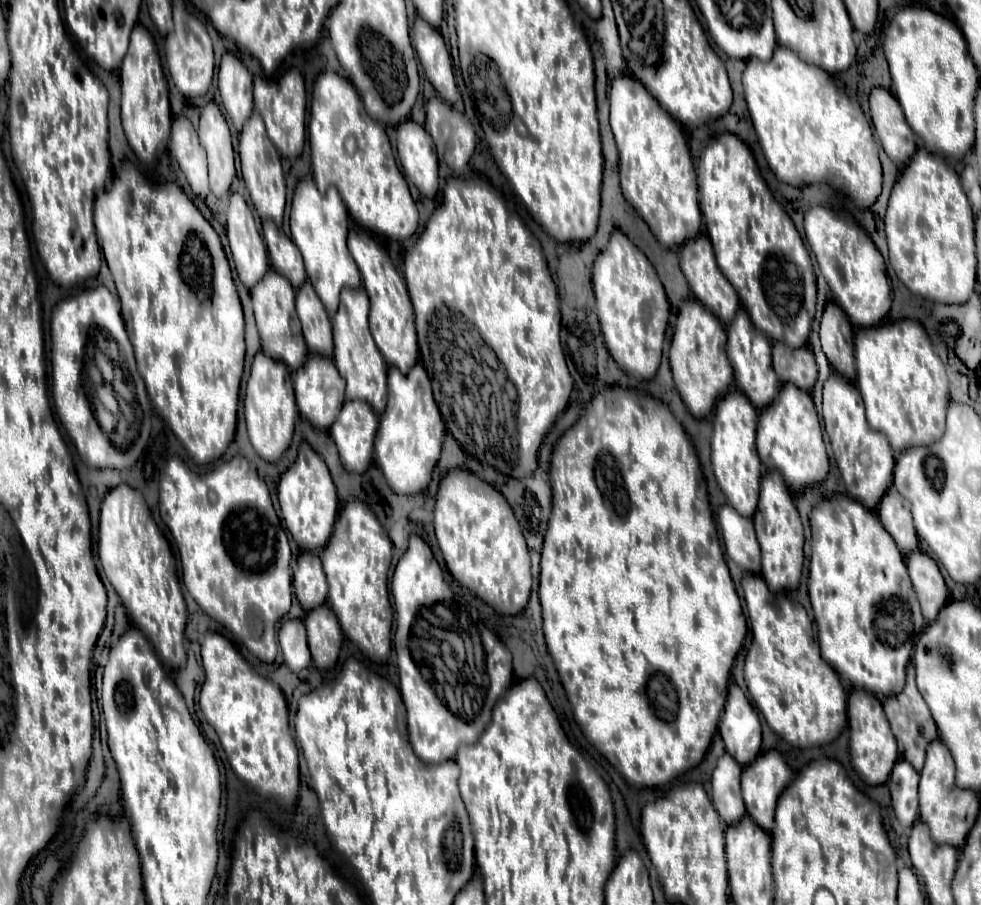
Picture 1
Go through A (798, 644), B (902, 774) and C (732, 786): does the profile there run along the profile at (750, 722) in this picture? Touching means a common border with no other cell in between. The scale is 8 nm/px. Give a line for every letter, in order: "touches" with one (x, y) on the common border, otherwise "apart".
A: touches (752, 704)
B: apart
C: touches (734, 757)

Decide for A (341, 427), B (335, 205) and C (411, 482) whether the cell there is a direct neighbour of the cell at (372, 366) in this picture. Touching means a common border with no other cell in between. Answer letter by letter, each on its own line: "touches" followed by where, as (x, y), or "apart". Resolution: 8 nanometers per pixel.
A: touches (365, 402)
B: touches (340, 294)
C: touches (387, 390)

